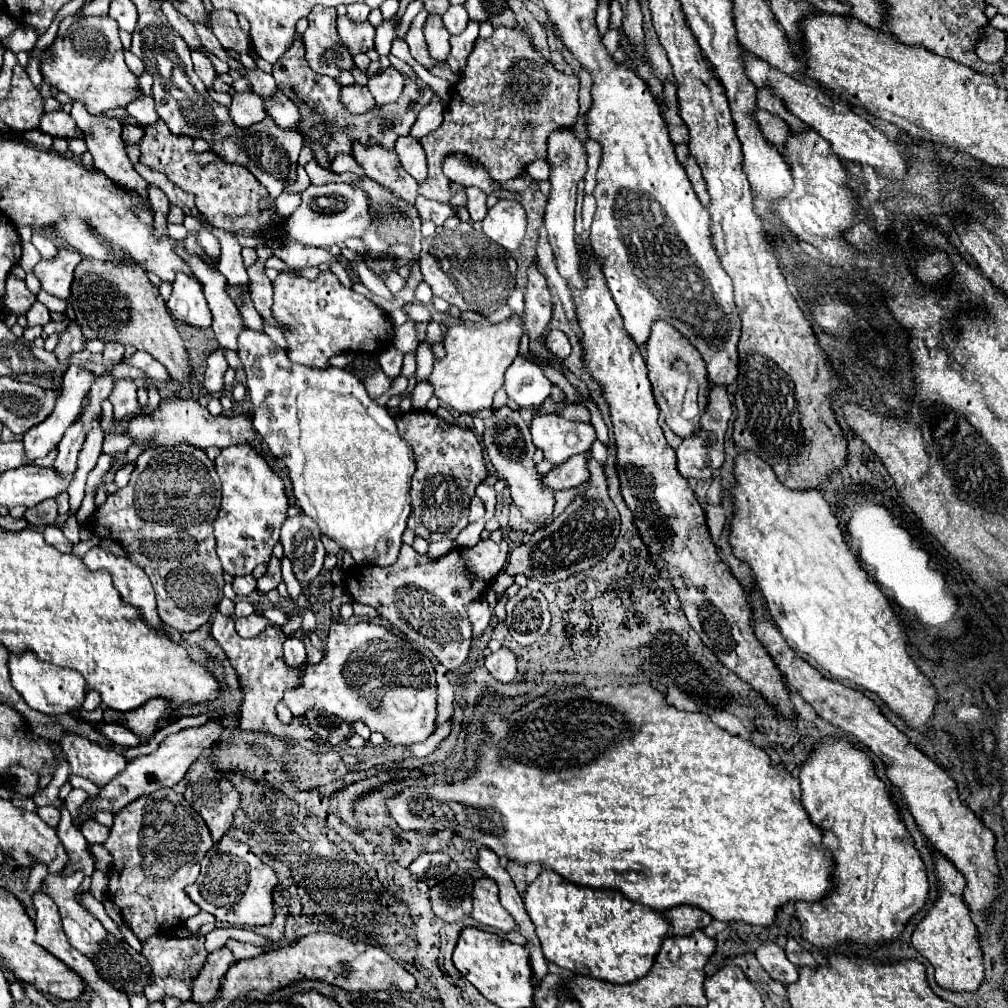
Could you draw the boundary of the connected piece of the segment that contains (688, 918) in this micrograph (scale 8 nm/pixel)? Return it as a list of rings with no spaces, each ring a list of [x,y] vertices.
[[[677,906],[665,912],[665,918],[671,924],[671,930],[675,936],[689,936],[697,928],[705,928],[711,924],[711,916],[707,912],[701,912],[701,908],[689,908],[689,906]]]

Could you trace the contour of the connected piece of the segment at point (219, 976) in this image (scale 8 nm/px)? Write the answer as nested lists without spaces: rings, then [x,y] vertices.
[[[227,946],[211,952],[207,956],[207,964],[203,966],[201,974],[197,976],[193,984],[193,1000],[199,1004],[209,1004],[217,996],[225,972],[235,962],[237,960],[233,958],[233,952]]]

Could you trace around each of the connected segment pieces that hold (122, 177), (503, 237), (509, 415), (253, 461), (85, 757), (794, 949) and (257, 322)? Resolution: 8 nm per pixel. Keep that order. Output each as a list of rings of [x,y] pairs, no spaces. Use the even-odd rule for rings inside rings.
[[[75,102],[73,108],[71,108],[71,116],[75,118],[77,126],[81,128],[83,132],[83,140],[87,144],[87,150],[91,152],[93,156],[93,166],[99,168],[101,172],[105,172],[109,178],[117,180],[117,184],[121,184],[123,188],[129,188],[129,192],[137,192],[143,200],[147,200],[147,182],[135,172],[133,164],[129,162],[127,154],[125,154],[125,142],[121,138],[121,128],[123,124],[115,118],[107,118],[103,114],[99,116],[93,116],[87,112],[85,104],[83,102]]]
[[[499,200],[493,208],[489,208],[483,220],[483,232],[493,242],[501,244],[507,252],[519,248],[525,236],[527,216],[519,200]]]
[[[507,406],[495,410],[495,414],[485,420],[483,440],[485,440],[487,456],[489,456],[491,464],[493,464],[493,468],[497,470],[499,478],[503,478],[509,484],[511,498],[513,498],[515,506],[519,508],[523,520],[531,522],[535,530],[545,528],[549,522],[553,522],[553,506],[555,506],[553,490],[545,488],[543,476],[537,474],[537,470],[535,470],[533,452],[537,448],[533,446],[529,426],[523,422],[521,414],[507,408]]]
[[[233,446],[221,450],[215,460],[221,478],[221,510],[213,522],[217,538],[217,554],[223,570],[231,576],[245,576],[259,564],[267,564],[273,546],[279,542],[279,530],[287,518],[289,500],[285,496],[283,478],[249,446]]]
[[[69,730],[61,738],[59,746],[71,766],[71,774],[83,776],[99,788],[117,776],[127,764],[119,752],[113,752],[113,748],[103,748],[97,742]]]
[[[789,938],[789,940],[787,940],[785,954],[787,954],[787,960],[789,960],[791,964],[795,964],[797,968],[801,968],[801,966],[817,968],[817,962],[815,962],[815,958],[813,958],[809,952],[805,952],[805,950],[803,950],[803,946],[801,946],[799,942],[795,942],[793,938]]]
[[[245,296],[245,304],[241,304],[239,312],[241,312],[245,324],[247,324],[251,330],[263,332],[263,320],[261,320],[261,316],[255,312],[255,308],[253,308],[253,304],[251,304],[251,300],[249,300],[249,296]]]

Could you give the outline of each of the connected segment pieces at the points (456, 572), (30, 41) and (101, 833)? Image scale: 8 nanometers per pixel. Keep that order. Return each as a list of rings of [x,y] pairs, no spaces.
[[[481,540],[475,548],[455,548],[449,554],[429,560],[403,544],[399,558],[389,568],[355,566],[345,572],[345,586],[355,602],[373,606],[381,618],[397,628],[407,640],[419,648],[427,648],[449,670],[459,668],[471,648],[469,620],[465,620],[465,604],[477,600],[491,586],[493,578],[505,568],[509,556],[507,544]]]
[[[19,26],[11,36],[3,38],[1,44],[3,44],[5,50],[11,50],[13,54],[17,54],[17,52],[21,52],[21,50],[31,52],[33,46],[35,46],[35,42],[37,42],[37,38],[39,38],[39,34],[37,34],[33,28],[29,28],[29,26]]]
[[[87,820],[81,826],[81,832],[83,832],[83,836],[87,838],[89,844],[103,844],[103,840],[109,836],[109,828],[99,824],[97,820]]]

